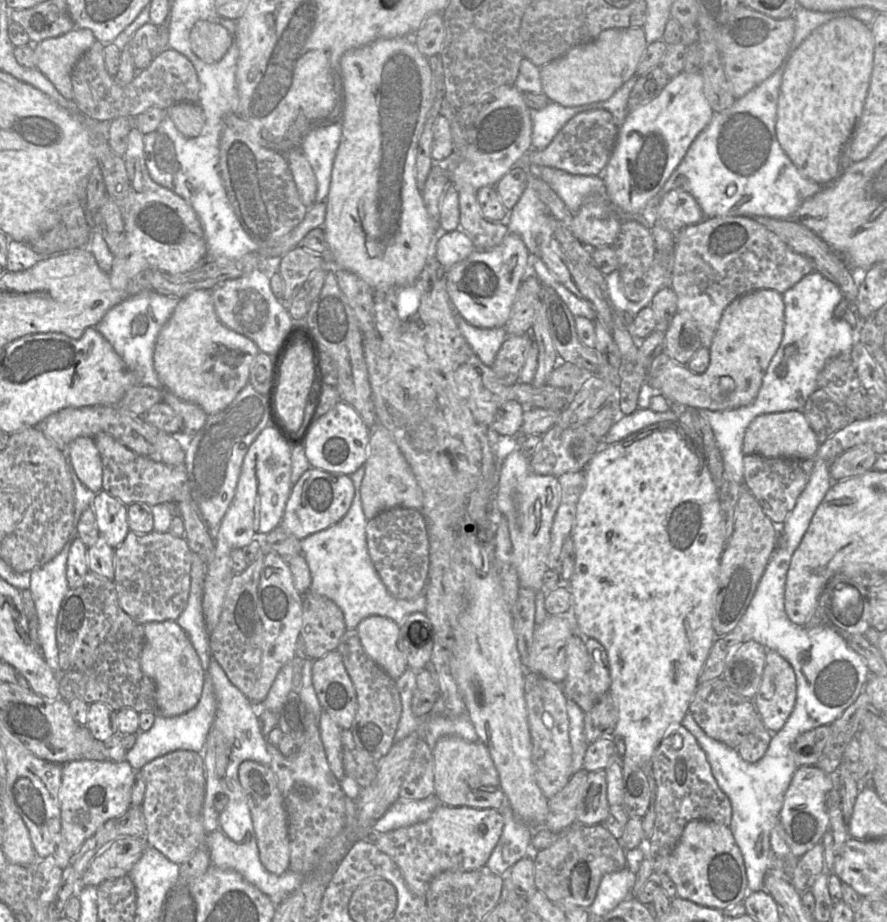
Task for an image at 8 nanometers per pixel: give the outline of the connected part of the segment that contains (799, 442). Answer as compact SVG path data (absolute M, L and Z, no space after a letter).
M802 411L768 413L757 416L748 426L743 440L744 455L807 459L813 457L820 443Z

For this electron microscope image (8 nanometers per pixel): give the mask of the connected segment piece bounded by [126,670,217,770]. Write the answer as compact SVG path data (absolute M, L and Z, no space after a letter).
M204 670L204 684L199 702L191 710L174 717L164 717L156 714L154 723L148 731L137 732L134 746L126 752L126 760L131 766L140 770L151 760L175 750L199 752L208 735L217 709L216 695L212 680L207 670Z

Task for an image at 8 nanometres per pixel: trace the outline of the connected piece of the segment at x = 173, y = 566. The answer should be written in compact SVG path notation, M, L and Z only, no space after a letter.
M129 530L125 540L114 550L114 585L119 604L124 612L139 624L149 622L176 621L187 606L191 586L192 551L184 537L176 537L169 532L151 531L136 534Z

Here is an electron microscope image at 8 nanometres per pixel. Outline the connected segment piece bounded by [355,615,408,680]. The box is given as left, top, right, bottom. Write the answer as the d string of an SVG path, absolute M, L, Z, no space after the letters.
M371 615L355 629L366 654L387 675L397 680L408 668L399 642L399 625L387 617Z

